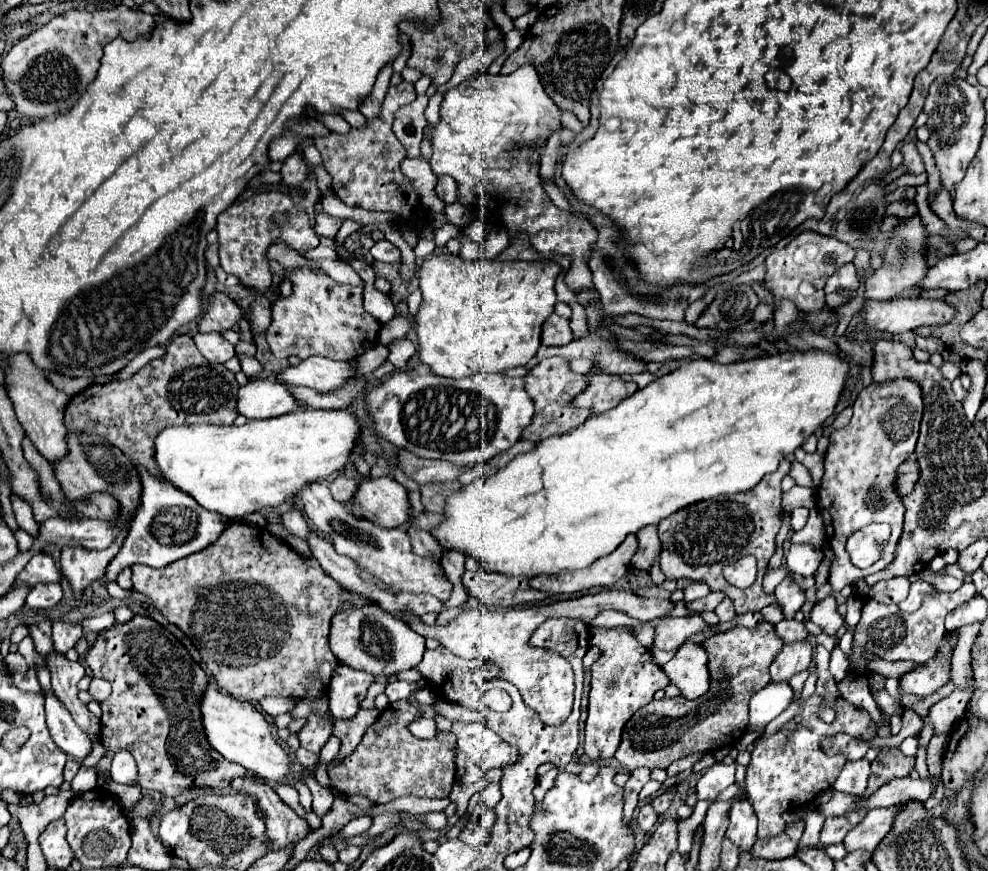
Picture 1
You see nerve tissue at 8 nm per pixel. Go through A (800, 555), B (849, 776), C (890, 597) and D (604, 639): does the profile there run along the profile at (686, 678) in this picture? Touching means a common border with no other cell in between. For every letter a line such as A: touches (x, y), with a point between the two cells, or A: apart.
A: apart
B: apart
C: apart
D: touches (666, 674)

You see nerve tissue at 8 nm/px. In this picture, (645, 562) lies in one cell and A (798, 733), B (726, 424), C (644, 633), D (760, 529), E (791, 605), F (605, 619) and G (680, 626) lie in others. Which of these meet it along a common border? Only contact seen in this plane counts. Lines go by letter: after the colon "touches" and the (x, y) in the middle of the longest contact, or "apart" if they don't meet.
A: apart
B: touches (645, 525)
C: apart
D: touches (659, 539)
E: apart
F: apart
G: apart

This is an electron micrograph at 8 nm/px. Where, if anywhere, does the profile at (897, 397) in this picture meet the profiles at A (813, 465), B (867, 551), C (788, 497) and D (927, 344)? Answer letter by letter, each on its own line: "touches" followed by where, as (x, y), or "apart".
A: touches (823, 473)
B: touches (883, 544)
C: touches (816, 498)
D: apart

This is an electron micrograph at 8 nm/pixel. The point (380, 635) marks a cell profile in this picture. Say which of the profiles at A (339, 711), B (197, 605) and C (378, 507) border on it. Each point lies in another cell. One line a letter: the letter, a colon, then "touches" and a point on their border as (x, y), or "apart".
A: touches (356, 669)
B: touches (330, 626)
C: apart

